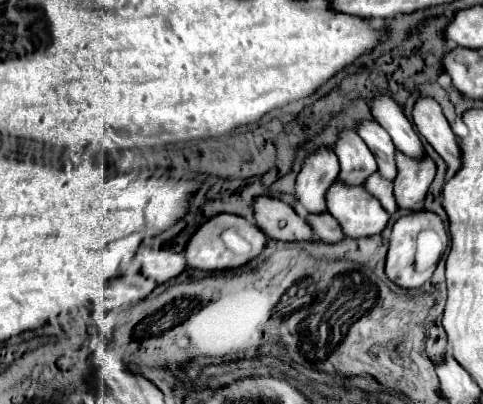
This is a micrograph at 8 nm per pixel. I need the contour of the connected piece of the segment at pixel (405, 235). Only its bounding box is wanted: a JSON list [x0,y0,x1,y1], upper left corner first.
[386,211,446,289]

